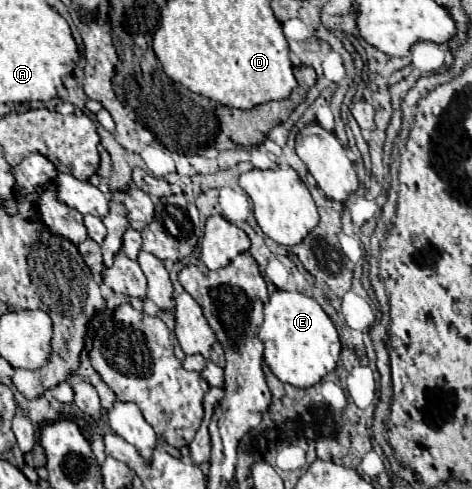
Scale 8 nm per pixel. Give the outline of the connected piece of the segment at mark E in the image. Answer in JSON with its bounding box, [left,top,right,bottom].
[259,291,341,389]

